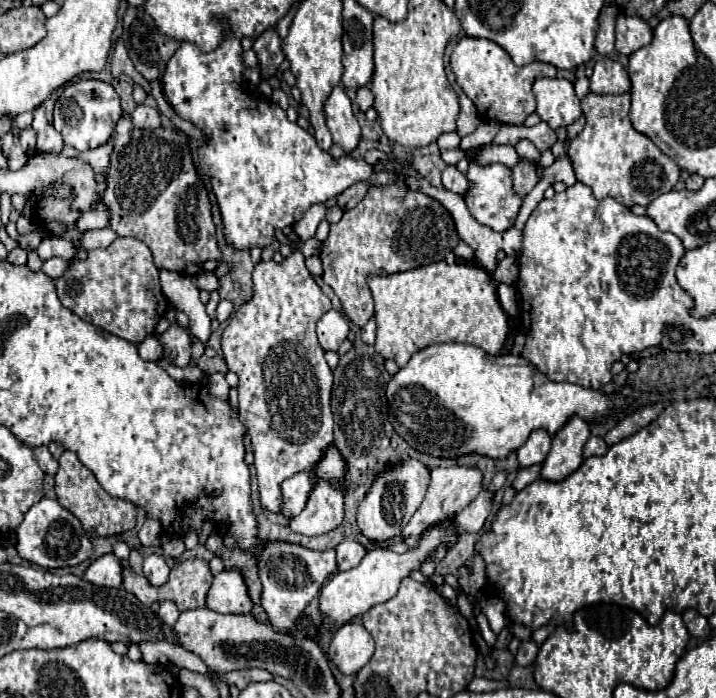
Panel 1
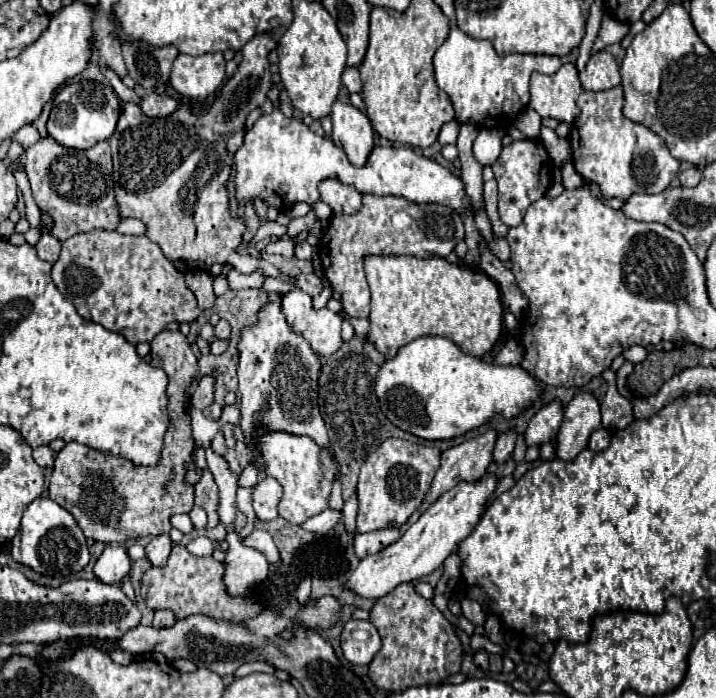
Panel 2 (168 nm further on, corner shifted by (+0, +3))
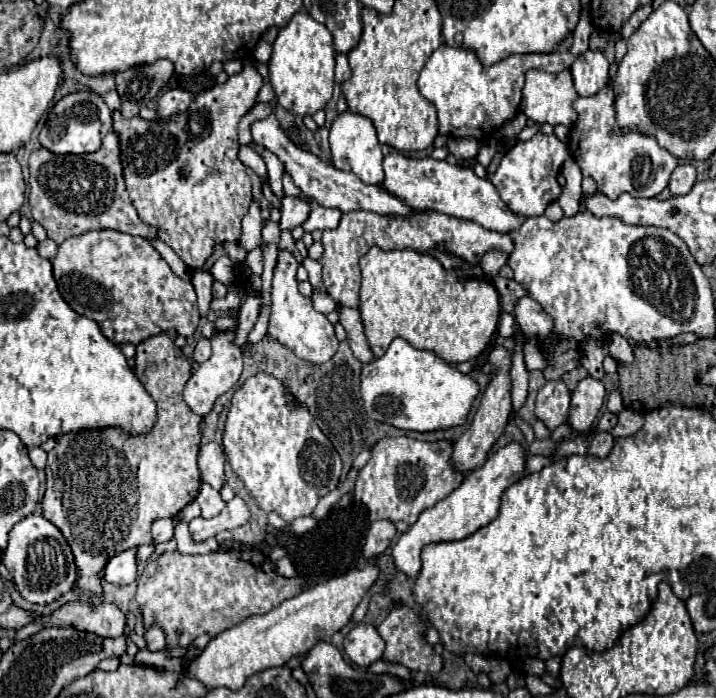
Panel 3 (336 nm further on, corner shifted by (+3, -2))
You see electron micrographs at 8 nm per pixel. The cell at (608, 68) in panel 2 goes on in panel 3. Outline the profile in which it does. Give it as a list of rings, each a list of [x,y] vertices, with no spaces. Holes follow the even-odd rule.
[[[588,49],[574,59],[570,73],[574,77],[574,87],[578,95],[596,95],[596,91],[608,85],[608,59],[602,51]]]

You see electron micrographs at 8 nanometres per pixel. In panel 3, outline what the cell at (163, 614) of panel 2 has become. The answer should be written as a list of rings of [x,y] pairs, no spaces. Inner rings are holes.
[[[150,627],[144,633],[146,639],[146,647],[148,651],[162,651],[166,647],[166,639],[164,639],[164,631],[160,627]]]

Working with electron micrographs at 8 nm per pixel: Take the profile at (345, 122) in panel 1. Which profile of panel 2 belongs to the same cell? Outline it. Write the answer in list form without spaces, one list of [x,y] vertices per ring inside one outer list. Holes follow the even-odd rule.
[[[335,100],[331,108],[335,146],[343,148],[353,166],[363,166],[373,148],[373,128],[369,118],[351,104]]]

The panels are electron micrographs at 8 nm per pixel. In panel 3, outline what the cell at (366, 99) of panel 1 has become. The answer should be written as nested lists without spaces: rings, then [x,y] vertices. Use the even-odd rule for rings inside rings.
[[[336,53],[336,83],[344,83],[350,77],[350,65],[348,57],[344,53]]]

